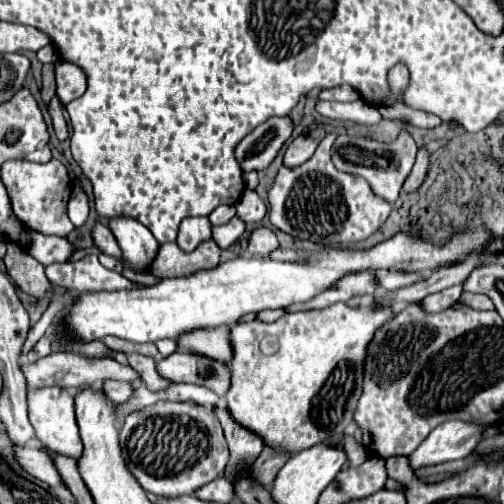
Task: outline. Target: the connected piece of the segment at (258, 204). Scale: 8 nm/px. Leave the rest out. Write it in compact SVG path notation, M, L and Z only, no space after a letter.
M245 190L241 200L235 204L235 208L237 208L237 216L247 224L249 222L261 222L261 218L267 214L263 200L253 190Z

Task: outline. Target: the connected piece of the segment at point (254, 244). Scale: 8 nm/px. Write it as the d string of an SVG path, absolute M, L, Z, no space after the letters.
M259 226L251 232L251 238L249 238L249 252L253 254L261 254L261 256L267 256L269 252L273 252L275 248L279 246L277 242L277 236L271 228L267 226Z

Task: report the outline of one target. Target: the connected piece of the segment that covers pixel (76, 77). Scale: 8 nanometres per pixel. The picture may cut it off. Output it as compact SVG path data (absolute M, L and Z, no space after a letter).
M63 58L55 64L55 84L57 84L57 98L63 104L69 104L71 100L79 98L87 88L87 76L83 70Z

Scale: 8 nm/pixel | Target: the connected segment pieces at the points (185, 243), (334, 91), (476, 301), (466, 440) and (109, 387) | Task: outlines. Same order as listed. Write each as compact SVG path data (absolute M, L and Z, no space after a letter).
M185 218L179 226L177 246L183 252L193 252L201 242L211 238L211 222L209 218Z
M337 86L329 90L321 90L321 100L337 100L337 102L353 102L359 94L351 86Z
M463 292L461 302L475 308L475 310L493 310L493 302L483 294L467 294L467 292Z
M451 420L441 426L437 426L427 440L415 450L415 454L409 454L409 466L413 470L435 466L449 460L461 460L467 458L475 446L481 442L483 430L487 426L475 426L473 422L459 422Z
M103 382L101 386L103 394L107 394L107 398L111 398L111 402L125 402L133 396L133 390L131 390L131 384L127 382Z

